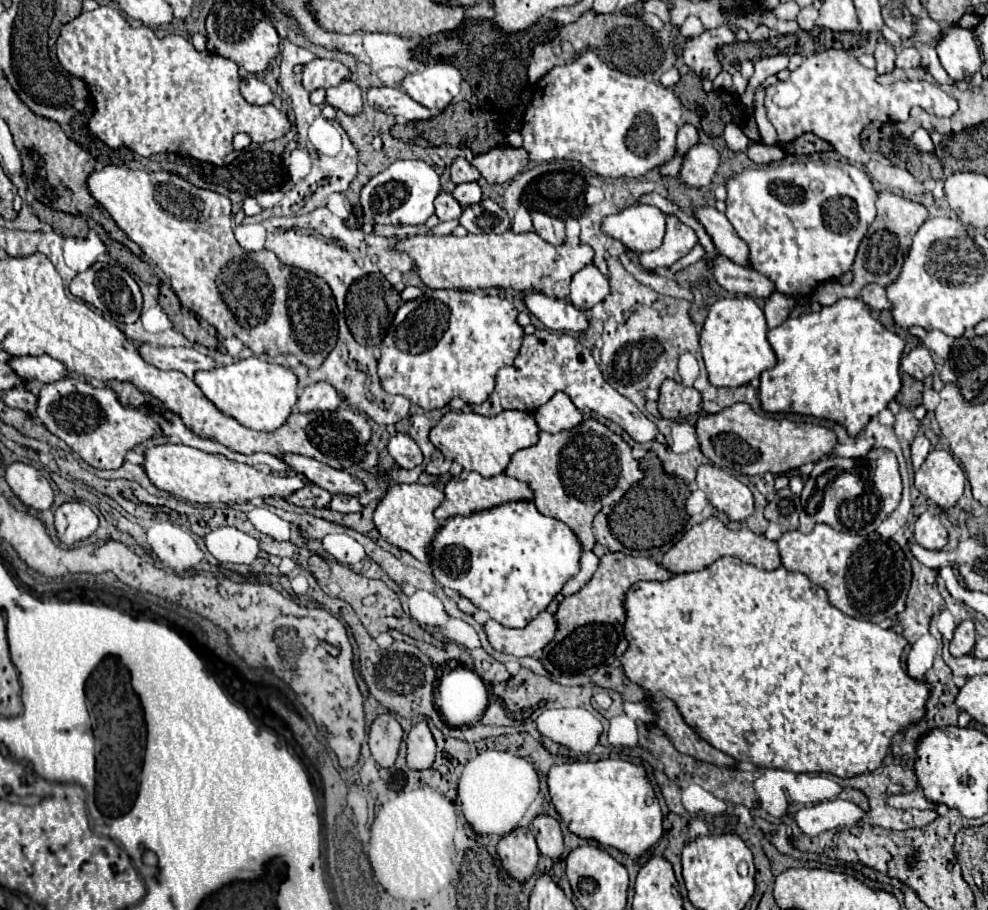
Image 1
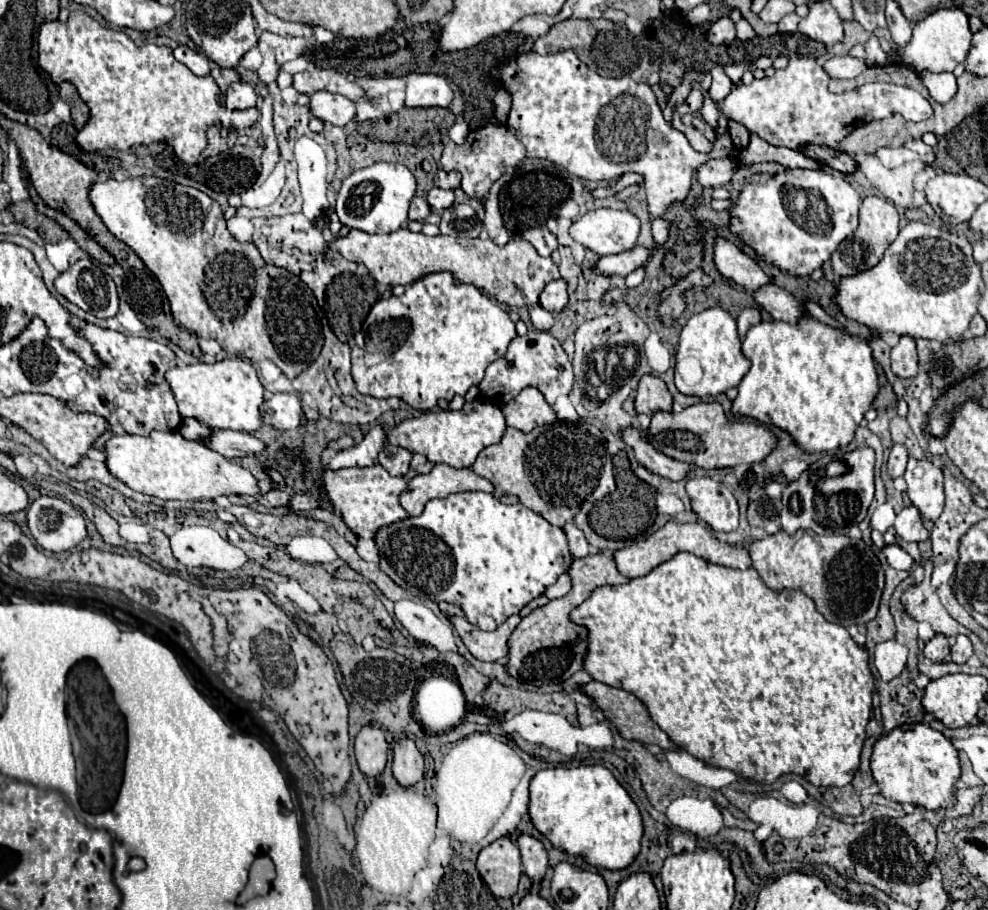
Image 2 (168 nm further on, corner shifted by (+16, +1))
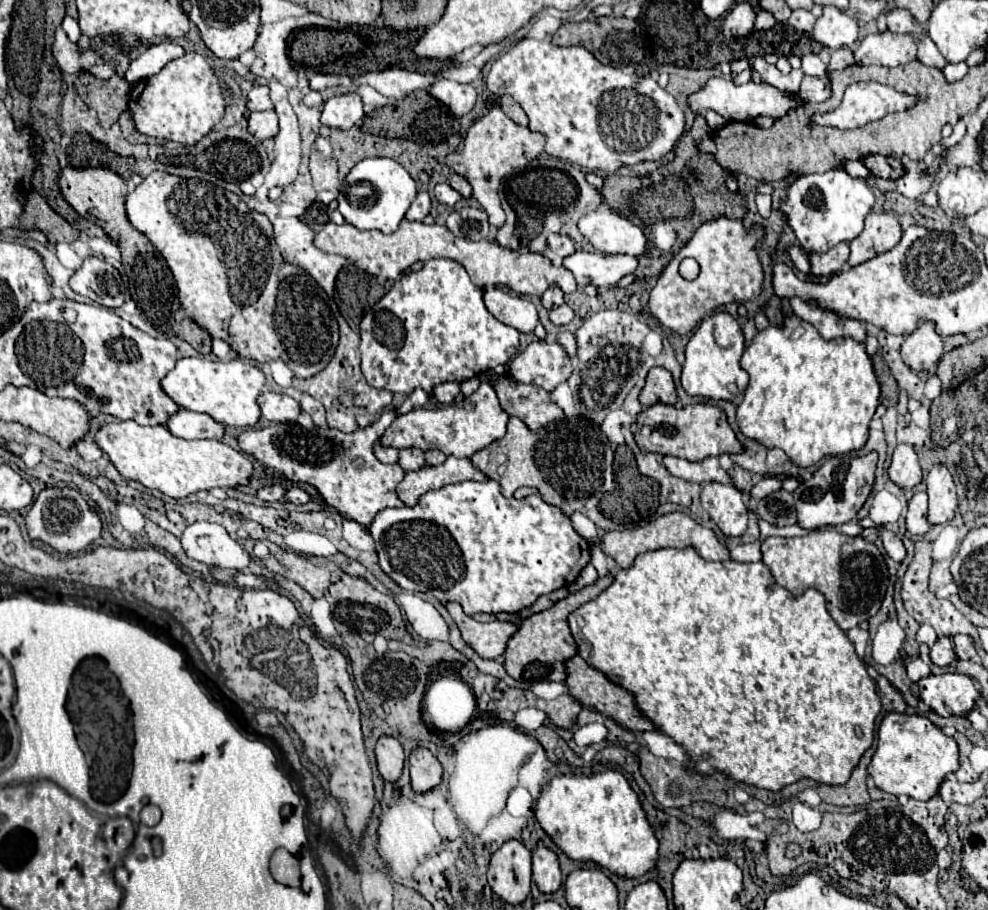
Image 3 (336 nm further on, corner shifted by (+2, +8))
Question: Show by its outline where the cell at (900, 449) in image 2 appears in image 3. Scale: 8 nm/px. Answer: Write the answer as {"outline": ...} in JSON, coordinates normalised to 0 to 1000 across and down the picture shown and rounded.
{"outline":[[[909,488],[903,499],[903,510],[899,514],[899,523],[911,536],[925,536],[933,527],[933,516],[929,510],[929,499],[921,488]]]}

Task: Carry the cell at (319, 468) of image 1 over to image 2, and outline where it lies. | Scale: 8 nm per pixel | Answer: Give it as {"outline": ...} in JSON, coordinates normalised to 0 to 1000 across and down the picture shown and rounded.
{"outline":[[[217,471],[206,485],[211,493],[235,504],[235,502],[247,502],[247,500],[263,500],[267,496],[267,487],[251,476],[243,474],[225,474]]]}

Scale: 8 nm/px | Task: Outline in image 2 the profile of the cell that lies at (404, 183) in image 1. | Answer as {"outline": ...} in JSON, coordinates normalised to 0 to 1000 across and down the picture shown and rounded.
{"outline":[[[379,179],[354,190],[340,216],[340,236],[344,245],[368,256],[397,256],[413,241],[413,225],[421,210],[419,192],[405,179]]]}

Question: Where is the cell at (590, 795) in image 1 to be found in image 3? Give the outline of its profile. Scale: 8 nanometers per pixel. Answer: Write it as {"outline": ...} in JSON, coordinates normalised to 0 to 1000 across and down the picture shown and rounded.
{"outline":[[[626,846],[605,851],[565,851],[543,881],[543,901],[579,945],[603,947],[632,965],[648,965],[664,949],[666,923],[636,857]]]}

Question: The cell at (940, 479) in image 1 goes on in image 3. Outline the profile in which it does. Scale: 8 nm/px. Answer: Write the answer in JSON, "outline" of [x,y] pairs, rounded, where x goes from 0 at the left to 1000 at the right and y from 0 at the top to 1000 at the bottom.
{"outline":[[[945,510],[935,530],[939,543],[939,574],[955,576],[964,571],[968,560],[968,534],[962,516],[955,510]]]}

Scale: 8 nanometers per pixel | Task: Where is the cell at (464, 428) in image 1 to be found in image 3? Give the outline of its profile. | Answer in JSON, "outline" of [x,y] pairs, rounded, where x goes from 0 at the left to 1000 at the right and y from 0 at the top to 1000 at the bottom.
{"outline":[[[488,420],[486,426],[464,444],[455,444],[443,451],[419,448],[413,455],[401,457],[401,462],[387,477],[387,488],[401,492],[425,492],[425,495],[447,495],[451,501],[476,503],[484,495],[490,495],[512,477],[516,457],[508,451],[500,426]]]}

